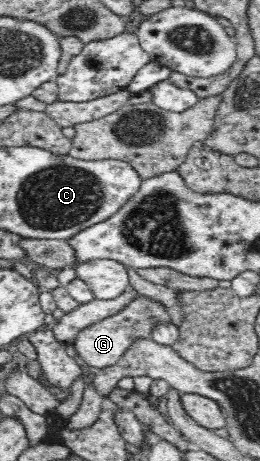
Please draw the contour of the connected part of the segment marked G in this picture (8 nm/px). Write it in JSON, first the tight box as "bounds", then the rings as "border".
{"bounds":[71,295,170,368],"border":[[[139,295],[129,305],[126,305],[119,313],[102,319],[79,331],[77,337],[71,342],[78,355],[88,366],[106,368],[115,365],[127,351],[127,347],[137,339],[137,337],[150,337],[153,327],[157,323],[170,321],[167,311],[161,303],[151,301],[145,296]]]}

